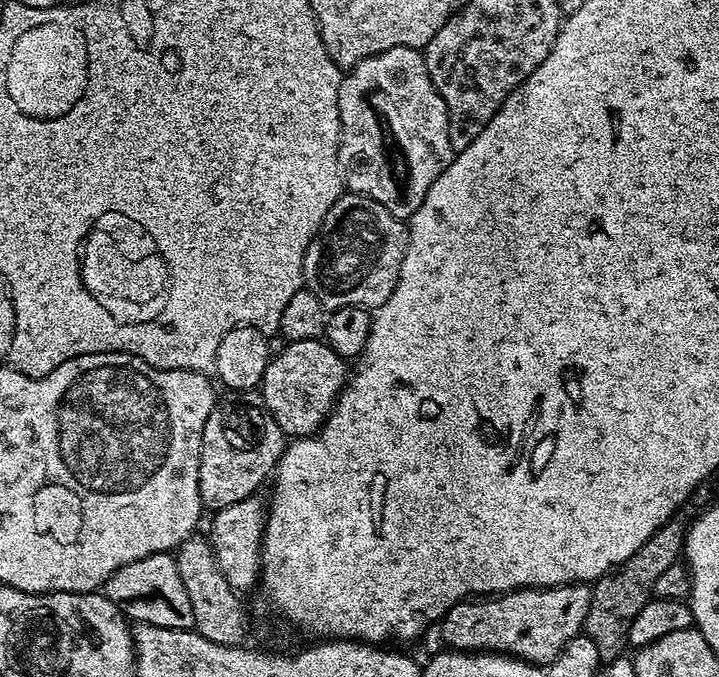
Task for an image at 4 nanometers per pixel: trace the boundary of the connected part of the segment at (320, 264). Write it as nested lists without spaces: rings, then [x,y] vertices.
[[[345,191],[330,206],[330,214],[320,227],[320,235],[314,241],[314,250],[309,251],[304,262],[304,282],[306,287],[315,292],[324,303],[325,309],[341,308],[342,306],[358,306],[375,310],[390,298],[396,283],[400,281],[402,258],[406,258],[408,249],[408,230],[405,221],[400,220],[386,206],[374,202],[369,196],[361,196],[358,192]]]

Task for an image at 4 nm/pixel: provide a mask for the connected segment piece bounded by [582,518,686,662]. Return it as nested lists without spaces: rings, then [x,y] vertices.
[[[680,518],[669,520],[619,568],[612,569],[591,585],[590,610],[584,619],[582,632],[592,639],[594,646],[598,646],[601,661],[616,660],[623,654],[624,648],[629,647],[630,626],[634,618],[638,618],[638,610],[653,599],[652,587],[654,582],[658,582],[658,574],[670,570],[670,566],[681,559],[685,535],[685,521],[680,521]]]

